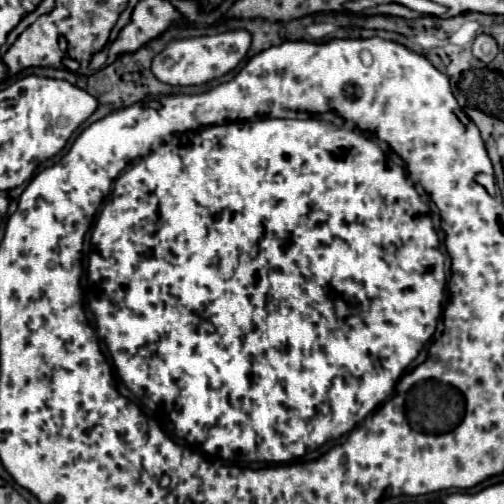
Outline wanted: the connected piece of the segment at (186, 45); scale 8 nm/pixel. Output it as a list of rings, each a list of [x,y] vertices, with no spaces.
[[[229,30],[215,36],[197,36],[169,42],[151,62],[153,74],[171,86],[199,86],[213,78],[221,78],[233,70],[247,54],[251,46],[251,34],[247,30]]]

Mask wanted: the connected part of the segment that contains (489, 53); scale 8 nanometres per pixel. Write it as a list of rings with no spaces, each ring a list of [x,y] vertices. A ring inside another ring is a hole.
[[[479,34],[473,42],[473,54],[483,62],[491,62],[497,56],[497,42],[489,34]]]

